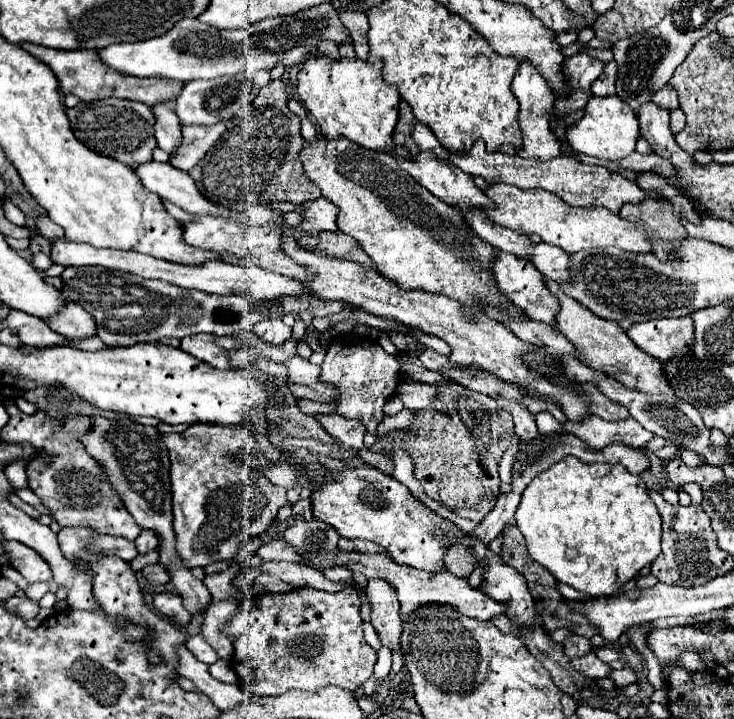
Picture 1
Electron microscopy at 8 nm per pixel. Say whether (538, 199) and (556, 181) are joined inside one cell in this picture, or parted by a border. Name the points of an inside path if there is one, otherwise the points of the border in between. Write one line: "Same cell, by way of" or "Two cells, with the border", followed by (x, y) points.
Two cells, with the border (490, 185), (505, 183), (522, 189), (542, 188), (556, 194), (569, 206), (582, 209), (606, 208), (609, 212), (618, 214)

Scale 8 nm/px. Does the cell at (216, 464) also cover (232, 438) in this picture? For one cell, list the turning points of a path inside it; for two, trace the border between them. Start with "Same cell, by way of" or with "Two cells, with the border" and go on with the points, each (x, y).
Same cell, by way of (222, 449)

